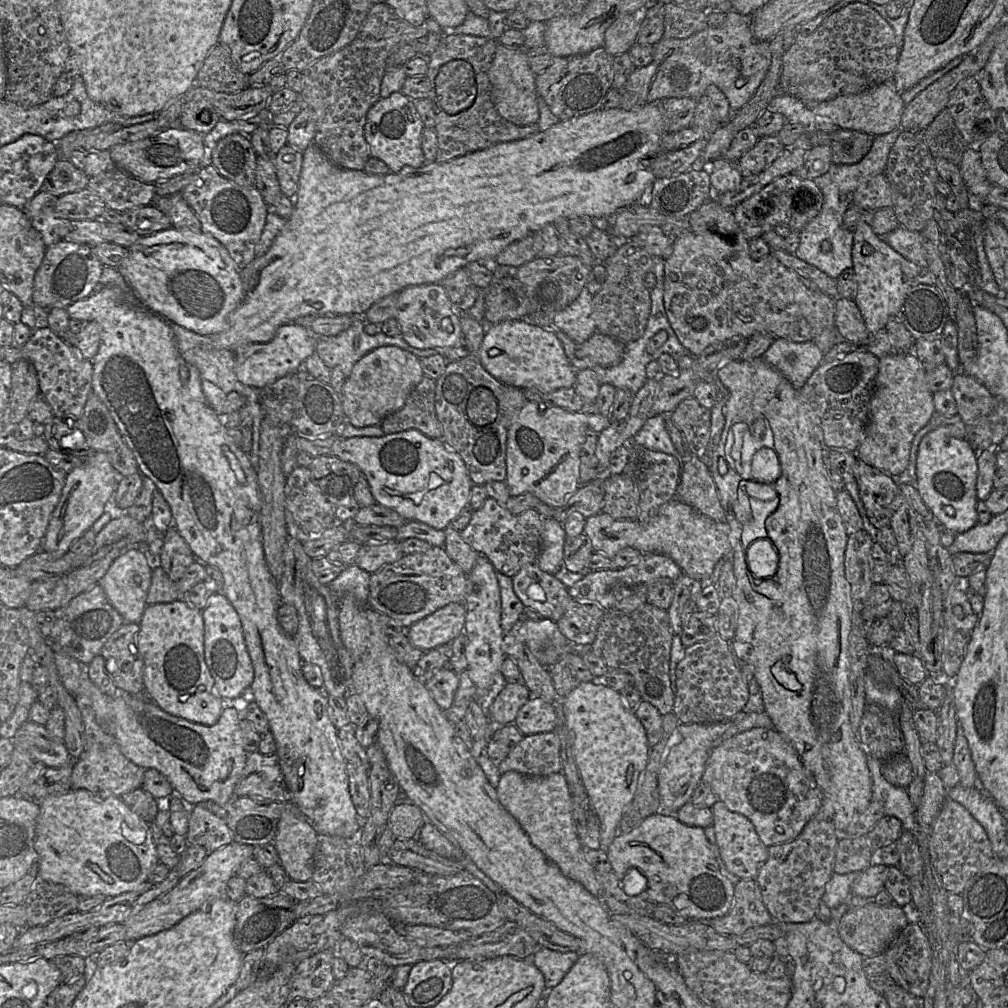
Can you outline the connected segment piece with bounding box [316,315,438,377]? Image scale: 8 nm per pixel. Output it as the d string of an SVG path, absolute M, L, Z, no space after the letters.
M364 317L354 318L351 326L335 336L318 336L316 351L330 369L340 367L350 376L357 361L372 350L382 346L397 346L419 358L437 354L438 348L418 349L409 345L401 336L387 336L383 332L369 335L365 332Z

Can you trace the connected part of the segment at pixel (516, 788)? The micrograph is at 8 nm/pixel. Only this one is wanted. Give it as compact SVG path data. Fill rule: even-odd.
M507 771L496 787L502 806L518 821L531 843L553 861L568 878L582 884L592 895L600 897L596 870L586 860L584 846L574 827L572 797L564 775L528 776L517 771Z

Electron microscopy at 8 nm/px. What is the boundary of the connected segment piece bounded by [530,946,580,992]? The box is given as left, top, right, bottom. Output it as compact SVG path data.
M543 946L537 948L530 960L543 974L546 992L562 981L579 955L578 952L563 953Z

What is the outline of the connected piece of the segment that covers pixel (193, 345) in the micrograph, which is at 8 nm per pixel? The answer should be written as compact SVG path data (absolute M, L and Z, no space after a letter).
M171 323L171 328L174 334L176 345L181 357L189 364L195 366L201 379L208 380L221 388L226 394L235 391L242 395L246 400L246 406L250 409L253 418L253 431L252 431L252 448L248 454L250 463L253 469L257 472L259 467L259 448L260 448L260 431L261 422L263 419L263 410L261 405L261 390L242 384L238 379L234 371L235 355L234 350L222 349L214 347L212 339L209 336L196 334L190 330L187 330L178 324Z

